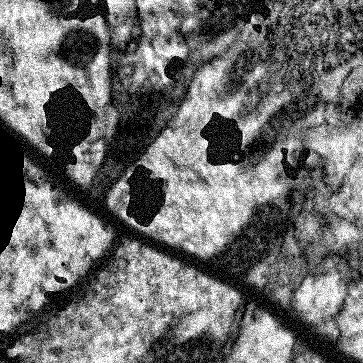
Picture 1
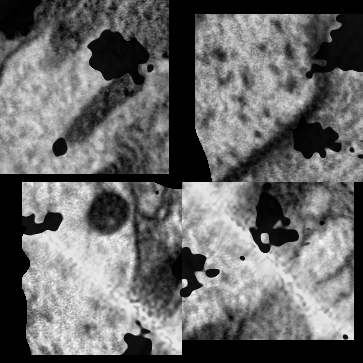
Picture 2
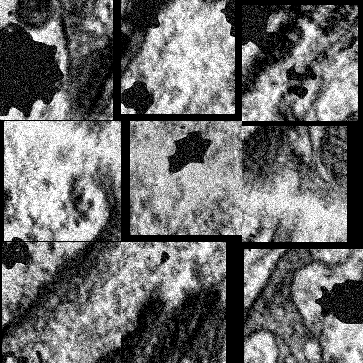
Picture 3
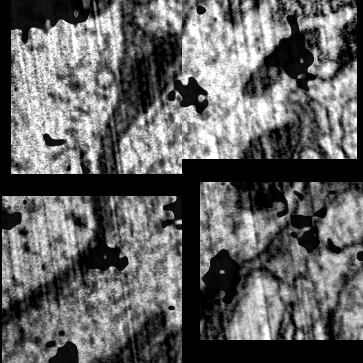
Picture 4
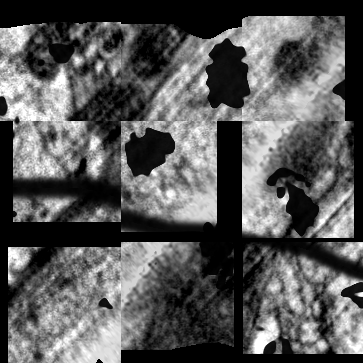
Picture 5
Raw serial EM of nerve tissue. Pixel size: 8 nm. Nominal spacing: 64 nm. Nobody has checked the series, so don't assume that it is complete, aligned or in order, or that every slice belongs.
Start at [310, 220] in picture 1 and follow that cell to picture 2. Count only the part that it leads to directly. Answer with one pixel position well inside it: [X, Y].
[318, 201]

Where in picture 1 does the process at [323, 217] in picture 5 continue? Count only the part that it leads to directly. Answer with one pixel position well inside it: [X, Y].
[320, 296]

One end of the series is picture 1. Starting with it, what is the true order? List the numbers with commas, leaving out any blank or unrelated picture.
1, 4, 2, 3, 5

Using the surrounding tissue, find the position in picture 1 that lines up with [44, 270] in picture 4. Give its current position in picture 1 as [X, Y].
[68, 272]

